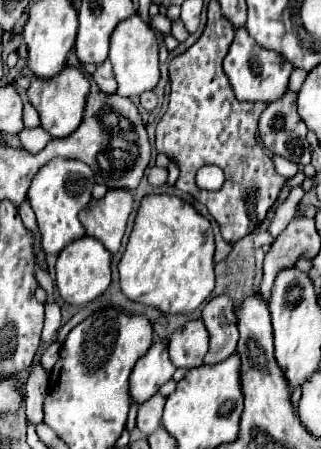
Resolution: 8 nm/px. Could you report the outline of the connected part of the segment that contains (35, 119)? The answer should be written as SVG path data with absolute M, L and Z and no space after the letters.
M27 102L25 104L25 112L23 112L23 122L27 128L37 128L39 126L39 114L37 110Z

